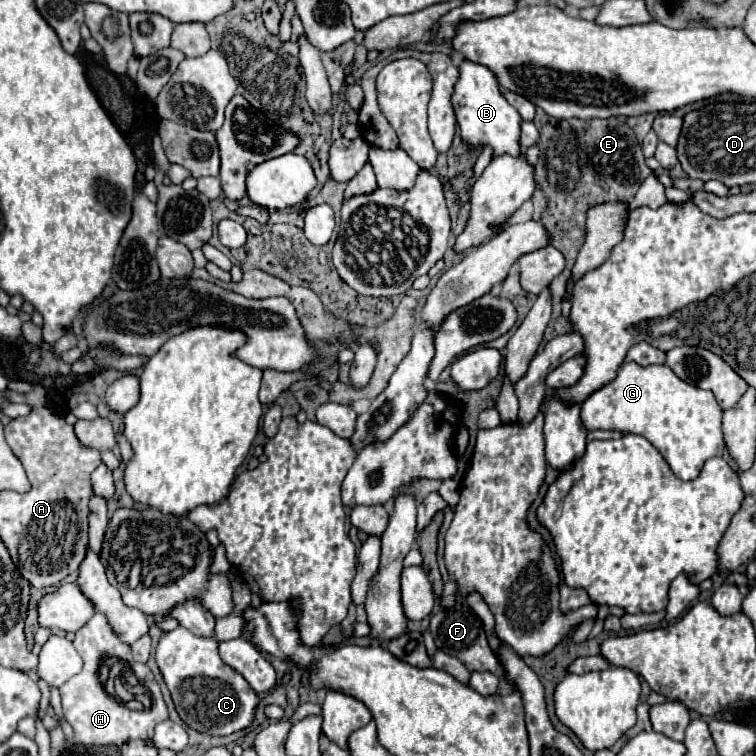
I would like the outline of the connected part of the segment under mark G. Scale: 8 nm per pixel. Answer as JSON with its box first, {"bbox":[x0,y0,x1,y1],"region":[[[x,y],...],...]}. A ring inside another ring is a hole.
{"bbox":[580,361,722,481],"region":[[[634,361],[620,367],[620,375],[596,389],[580,403],[582,423],[588,431],[612,429],[646,437],[684,481],[694,479],[706,459],[722,455],[722,409],[712,391],[682,381],[668,365],[642,367]]]}

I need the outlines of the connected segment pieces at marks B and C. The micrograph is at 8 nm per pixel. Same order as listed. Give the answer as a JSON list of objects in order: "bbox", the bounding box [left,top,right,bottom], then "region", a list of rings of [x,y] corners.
[{"bbox":[452,61,522,157],"region":[[[462,61],[460,79],[458,79],[458,83],[454,87],[454,95],[452,95],[452,105],[454,105],[460,133],[462,133],[462,139],[464,139],[464,145],[468,147],[468,151],[480,153],[484,147],[492,147],[494,157],[504,155],[504,153],[508,153],[512,157],[522,155],[522,149],[520,149],[522,117],[502,97],[502,93],[498,89],[498,81],[488,67],[472,63],[472,61]]]},{"bbox":[156,625,258,735],"region":[[[180,625],[174,631],[164,633],[158,641],[156,663],[168,685],[178,715],[194,731],[208,735],[230,735],[252,725],[258,695],[236,669],[228,667],[220,659],[218,643],[214,639],[198,637]]]}]

